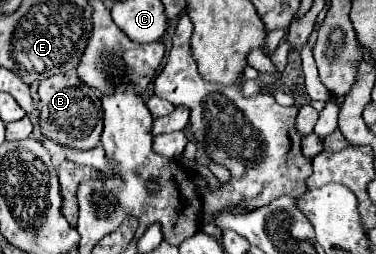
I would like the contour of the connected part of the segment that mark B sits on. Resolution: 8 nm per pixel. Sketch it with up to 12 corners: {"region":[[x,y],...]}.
{"region":[[77,75],[41,81],[39,125],[57,145],[95,149],[101,101]]}

